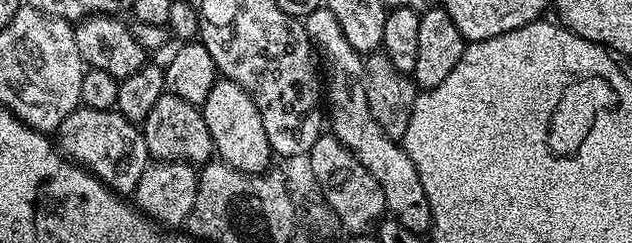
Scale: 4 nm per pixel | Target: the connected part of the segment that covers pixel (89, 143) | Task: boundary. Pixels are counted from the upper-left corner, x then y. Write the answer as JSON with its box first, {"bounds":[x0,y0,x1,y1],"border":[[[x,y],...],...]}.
{"bounds":[55,106,151,196],"border":[[[81,106],[55,132],[55,145],[74,166],[82,166],[104,186],[122,196],[132,195],[139,176],[151,165],[147,140],[138,123],[127,120],[116,108],[100,110]]]}

